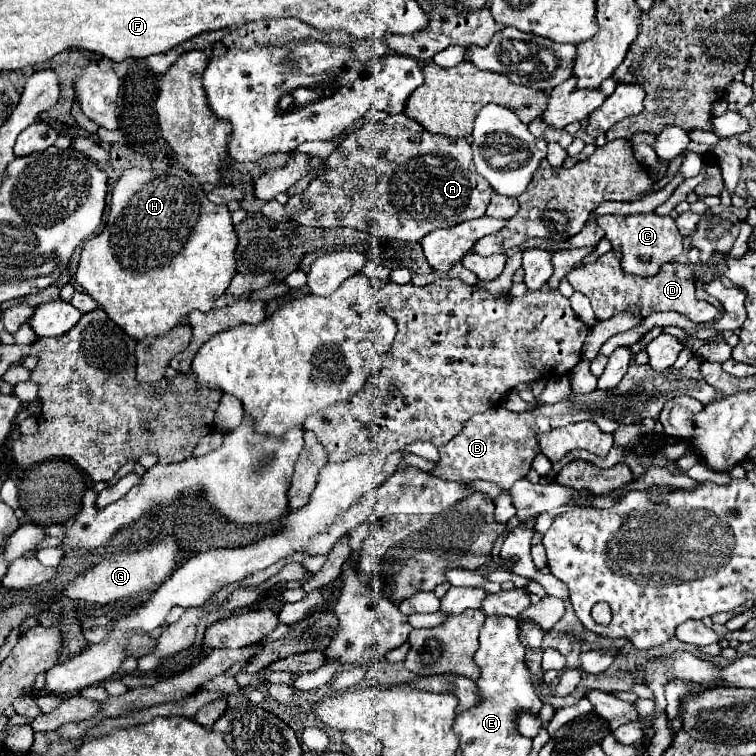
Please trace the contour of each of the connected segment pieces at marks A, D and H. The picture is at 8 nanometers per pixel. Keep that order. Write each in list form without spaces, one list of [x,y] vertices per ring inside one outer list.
[[[404,113],[388,115],[380,123],[366,123],[356,133],[340,141],[334,153],[326,159],[328,169],[318,179],[310,181],[308,189],[292,195],[286,203],[292,221],[310,227],[352,227],[372,235],[382,235],[398,241],[420,241],[434,229],[454,227],[468,219],[484,215],[492,187],[472,169],[472,149],[468,139],[450,139],[426,131],[420,123]]]
[[[608,251],[598,261],[580,265],[568,273],[568,281],[574,287],[574,291],[584,293],[598,319],[610,319],[612,315],[620,311],[632,311],[640,315],[650,315],[654,311],[678,311],[690,317],[692,321],[708,321],[718,319],[722,311],[708,301],[700,301],[696,297],[696,285],[694,285],[694,271],[690,265],[684,265],[680,261],[672,261],[660,269],[656,277],[628,277],[620,269],[620,253]]]
[[[126,169],[112,191],[110,215],[104,229],[82,247],[76,281],[130,337],[158,337],[178,325],[192,309],[210,311],[214,301],[224,295],[236,273],[236,245],[238,235],[228,205],[208,201],[200,181],[192,173],[184,169]]]

